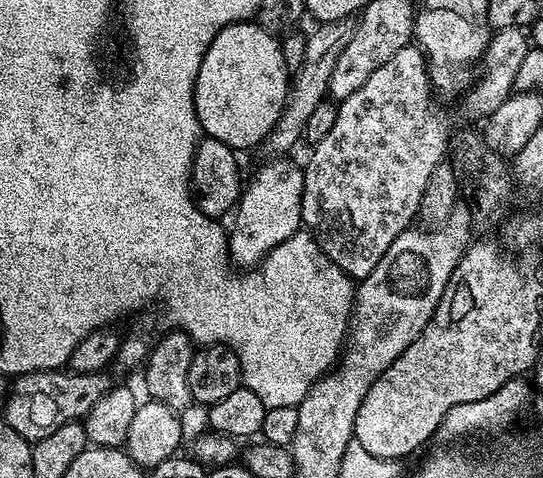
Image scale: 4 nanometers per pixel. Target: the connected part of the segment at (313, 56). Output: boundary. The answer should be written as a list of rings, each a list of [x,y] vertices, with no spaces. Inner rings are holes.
[[[352,16],[333,22],[320,22],[316,26],[317,30],[307,35],[306,56],[303,57],[299,69],[291,75],[288,101],[282,108],[274,128],[270,128],[262,143],[262,150],[265,150],[268,156],[291,155],[291,150],[302,142],[306,120],[310,120],[314,108],[318,108],[318,104],[322,104],[329,97],[328,85],[330,76],[334,72],[334,64],[338,64],[338,56],[342,56],[346,44],[350,44],[350,39],[354,37],[356,23],[357,19]]]

